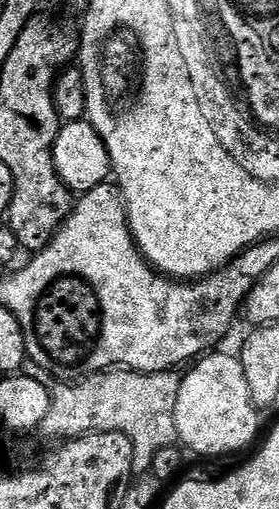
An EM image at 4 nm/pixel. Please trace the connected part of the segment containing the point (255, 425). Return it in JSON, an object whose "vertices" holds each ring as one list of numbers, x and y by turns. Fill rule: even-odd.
{"vertices":[[209,353,204,357,198,358,196,362,192,364,184,372,181,380,181,388,179,389,179,401,175,401,175,425,177,426,177,437,182,448,194,451,197,455,233,455,236,451,241,451,244,447,249,447,253,443,253,438,257,435,257,430,261,427,261,419,259,416,259,408,253,404,253,398,251,393,247,389,247,377,243,377,243,365,241,364,240,358,236,354,233,355,213,355,217,353]]}

